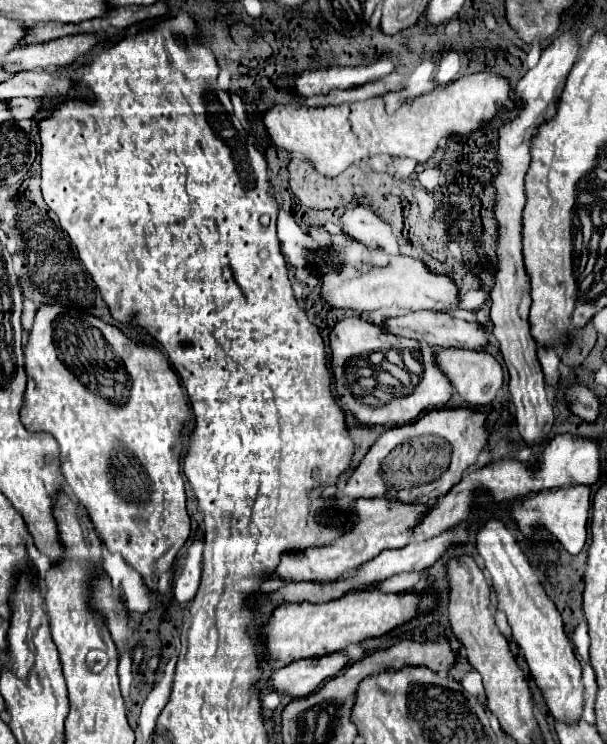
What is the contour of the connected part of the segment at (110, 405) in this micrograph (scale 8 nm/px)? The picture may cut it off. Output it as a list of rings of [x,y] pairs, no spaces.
[[[62,304],[40,306],[40,310],[36,312],[34,328],[30,332],[28,346],[26,346],[24,354],[26,354],[28,386],[26,386],[26,404],[24,404],[22,412],[20,412],[22,424],[30,432],[36,432],[36,430],[38,432],[48,432],[50,436],[54,436],[58,440],[62,474],[64,474],[76,502],[82,508],[86,508],[86,512],[88,512],[88,516],[90,516],[90,520],[94,524],[94,530],[104,540],[104,544],[108,546],[110,552],[122,554],[126,564],[130,564],[142,576],[144,584],[152,592],[158,592],[160,574],[164,574],[164,572],[168,572],[172,568],[176,554],[180,552],[180,548],[190,538],[190,516],[186,512],[186,490],[184,490],[184,480],[180,476],[180,462],[182,462],[182,456],[184,456],[184,434],[188,432],[188,428],[192,424],[192,412],[190,412],[188,398],[186,398],[186,394],[184,394],[184,390],[180,386],[178,376],[174,374],[168,360],[164,358],[164,354],[158,348],[136,344],[120,328],[116,328],[112,324],[106,324],[100,318],[86,316],[86,314],[82,314],[82,312],[74,310],[74,308],[66,308]]]

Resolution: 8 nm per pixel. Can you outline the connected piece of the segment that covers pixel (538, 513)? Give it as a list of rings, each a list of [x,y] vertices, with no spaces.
[[[590,486],[558,488],[548,492],[538,492],[510,506],[510,516],[524,534],[526,540],[534,540],[534,530],[546,530],[552,540],[558,540],[568,554],[578,554],[586,544],[586,510],[590,500]]]

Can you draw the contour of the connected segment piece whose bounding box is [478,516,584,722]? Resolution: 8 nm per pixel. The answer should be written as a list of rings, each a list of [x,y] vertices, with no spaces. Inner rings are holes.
[[[488,516],[488,524],[478,530],[478,554],[484,562],[486,572],[492,578],[492,586],[498,598],[498,610],[506,614],[508,624],[512,628],[512,636],[518,642],[522,654],[526,656],[532,678],[542,692],[550,714],[566,722],[580,720],[584,710],[582,666],[574,654],[572,642],[564,632],[562,616],[556,610],[554,602],[546,596],[516,538],[494,516]]]

